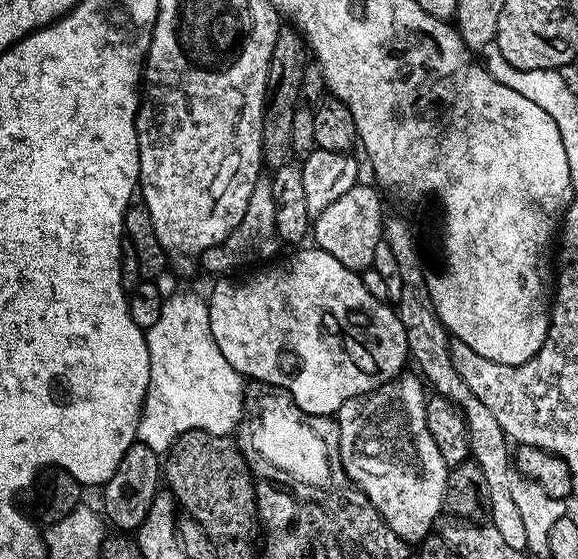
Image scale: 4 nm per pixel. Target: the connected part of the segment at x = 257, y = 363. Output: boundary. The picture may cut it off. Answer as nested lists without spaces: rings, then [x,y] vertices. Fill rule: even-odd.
[[[300,248],[295,251],[300,251],[300,253],[293,254],[288,259],[287,266],[275,265],[271,270],[260,268],[255,271],[260,271],[260,273],[245,278],[240,285],[235,281],[231,281],[235,279],[216,280],[219,282],[212,287],[211,297],[208,296],[206,302],[209,307],[209,327],[213,331],[213,339],[217,343],[217,347],[221,347],[221,355],[225,355],[225,359],[229,359],[229,363],[238,373],[242,373],[244,378],[252,381],[264,381],[270,385],[281,387],[295,400],[297,407],[301,407],[301,411],[326,417],[338,414],[340,407],[349,399],[365,393],[372,393],[374,389],[381,388],[385,382],[395,380],[400,373],[404,372],[406,365],[403,364],[408,364],[409,354],[407,352],[405,331],[401,327],[398,312],[386,300],[374,298],[363,286],[360,274],[356,270],[337,263],[337,259],[333,259],[333,255],[329,255],[321,248],[310,248]]]

